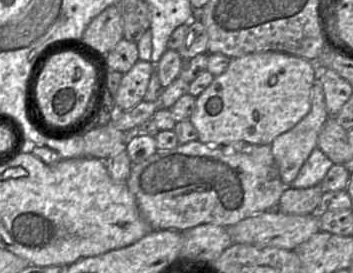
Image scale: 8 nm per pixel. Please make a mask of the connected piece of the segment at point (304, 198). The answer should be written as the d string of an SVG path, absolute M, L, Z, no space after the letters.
M321 183L305 189L287 187L280 197L279 211L291 215L316 213L322 194Z

